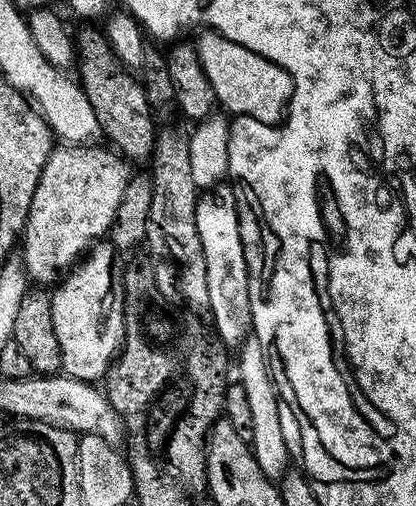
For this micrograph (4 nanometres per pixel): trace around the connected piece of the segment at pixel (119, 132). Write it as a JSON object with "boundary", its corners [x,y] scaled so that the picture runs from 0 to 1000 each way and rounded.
{"boundary":[[[204,49],[180,69],[180,117],[195,125],[190,162],[209,200],[219,200],[219,215],[228,215],[228,231],[243,249],[243,267],[262,273],[274,292],[313,324],[327,326],[365,316],[368,285],[377,281],[380,261],[368,259],[370,221],[363,217],[341,158],[281,117],[269,91],[255,77],[250,59]]]}

